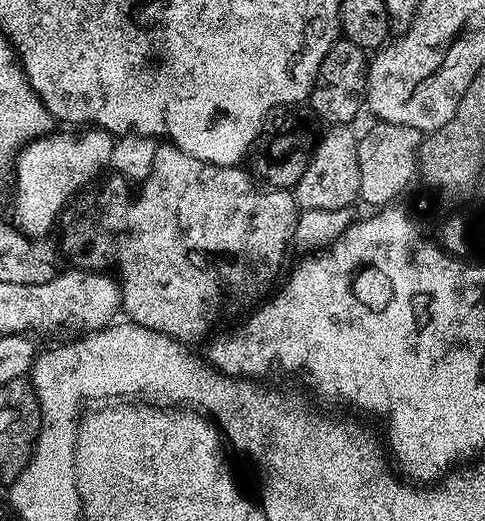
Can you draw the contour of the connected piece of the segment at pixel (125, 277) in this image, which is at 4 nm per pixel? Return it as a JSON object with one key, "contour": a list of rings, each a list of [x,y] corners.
{"contour":[[[171,145],[157,146],[152,172],[143,179],[142,184],[139,186],[141,187],[140,200],[136,200],[132,196],[132,191],[128,188],[131,187],[129,180],[119,177],[111,177],[112,179],[108,180],[105,178],[103,182],[96,185],[101,185],[101,187],[93,186],[91,189],[79,192],[65,207],[64,214],[58,220],[60,247],[64,250],[65,257],[72,262],[69,264],[73,268],[104,273],[112,269],[108,267],[118,267],[120,269],[120,275],[118,274],[120,306],[123,314],[128,314],[125,316],[131,322],[142,325],[146,329],[154,329],[158,333],[169,335],[171,339],[180,340],[185,345],[192,345],[195,339],[202,338],[201,340],[203,340],[205,337],[213,334],[214,328],[212,326],[219,321],[220,314],[241,314],[240,316],[243,316],[245,313],[251,312],[273,290],[272,282],[275,281],[276,274],[280,271],[280,262],[283,261],[284,254],[288,251],[288,243],[290,247],[290,244],[293,242],[298,216],[295,194],[288,189],[268,189],[265,195],[259,195],[256,192],[255,185],[252,184],[251,177],[246,172],[240,170],[244,169],[241,169],[239,166],[219,167],[213,163],[198,161],[198,157],[190,157],[190,153],[182,153],[182,149]]]}

